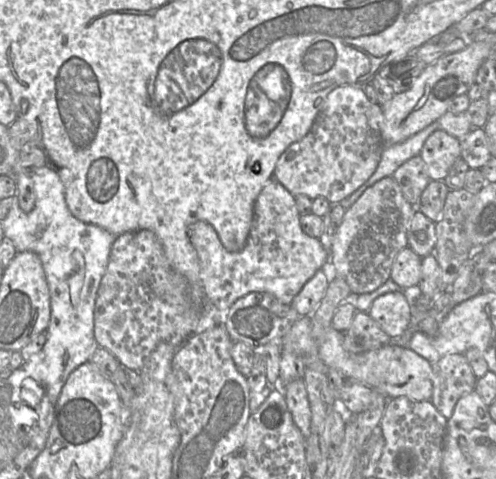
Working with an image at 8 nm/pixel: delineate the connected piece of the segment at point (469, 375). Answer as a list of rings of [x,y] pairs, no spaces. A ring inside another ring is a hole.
[[[448,354],[432,363],[432,404],[449,419],[457,401],[464,395],[475,391],[477,382],[464,354]]]

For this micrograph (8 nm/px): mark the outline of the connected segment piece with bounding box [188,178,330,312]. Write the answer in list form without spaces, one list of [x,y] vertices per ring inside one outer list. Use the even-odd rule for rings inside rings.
[[[272,178],[255,200],[249,237],[241,250],[226,250],[208,222],[198,220],[190,224],[188,236],[199,259],[199,277],[206,300],[221,312],[251,292],[266,292],[283,304],[291,304],[304,284],[330,260],[330,253],[319,239],[301,229],[299,217],[295,196]]]

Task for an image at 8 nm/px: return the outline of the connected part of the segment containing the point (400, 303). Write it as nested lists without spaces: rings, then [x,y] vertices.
[[[418,287],[388,292],[377,297],[368,314],[391,338],[398,338],[410,326],[411,300],[420,296]]]

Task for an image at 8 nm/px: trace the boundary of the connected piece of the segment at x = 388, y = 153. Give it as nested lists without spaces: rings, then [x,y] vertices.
[[[435,121],[402,142],[386,145],[375,172],[363,185],[361,185],[349,197],[343,199],[339,204],[347,210],[359,199],[366,189],[382,178],[392,176],[399,166],[410,158],[420,154],[426,139],[437,129],[439,128]]]

